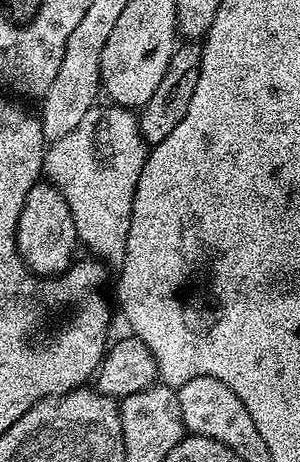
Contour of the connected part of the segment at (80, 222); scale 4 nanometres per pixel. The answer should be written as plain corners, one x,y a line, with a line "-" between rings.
115,107
111,110
113,111
109,115
110,121
121,127
121,155
117,161
103,167
95,157
95,143
92,135
85,132
85,129
77,128
71,133
67,133
67,137
54,139
46,146
43,175
67,201
67,205
71,209
71,217
75,221
80,246
86,247
89,250
86,252
90,256
99,257
101,262
110,268
119,269
123,265
123,257
127,253
127,229
131,229
133,198
135,197
135,189
139,185
139,173
143,173
147,144
141,138
137,115
130,108

